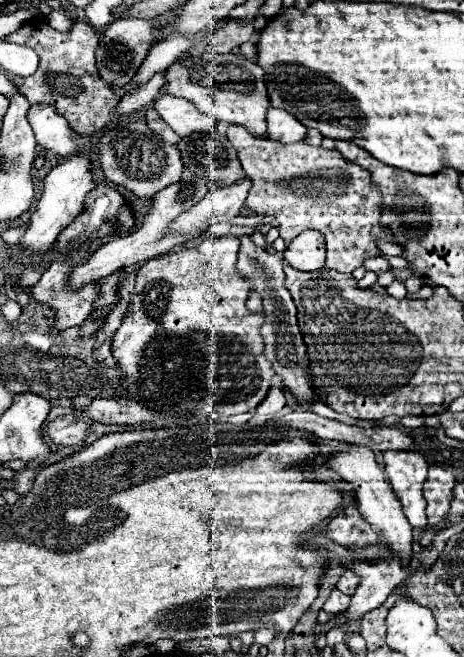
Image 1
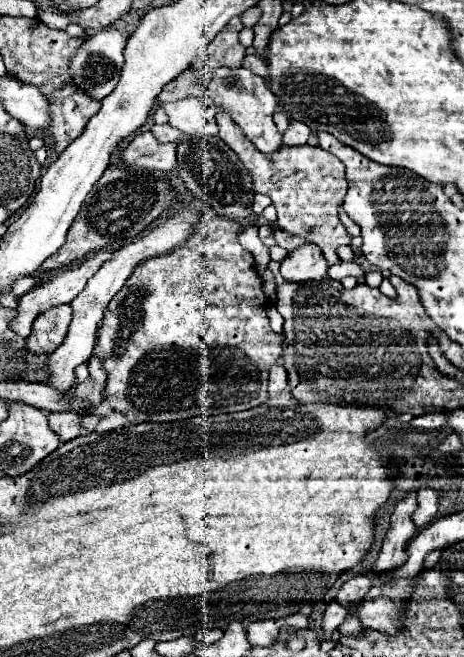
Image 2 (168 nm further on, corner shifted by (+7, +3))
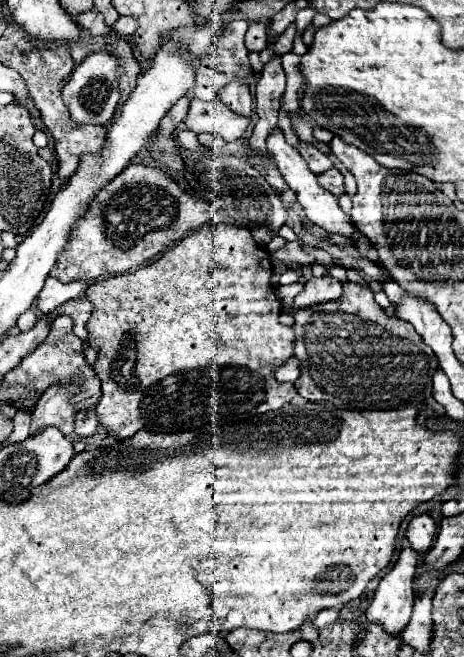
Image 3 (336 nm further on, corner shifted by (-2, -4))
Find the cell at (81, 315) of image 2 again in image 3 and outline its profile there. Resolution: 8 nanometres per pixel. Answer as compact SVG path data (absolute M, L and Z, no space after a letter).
M51 386L37 402L31 420L31 436L45 430L47 426L59 428L65 436L73 432L75 410L67 402L67 392L63 388Z

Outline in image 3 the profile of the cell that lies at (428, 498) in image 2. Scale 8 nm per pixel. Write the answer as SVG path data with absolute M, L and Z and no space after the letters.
M423 514L423 516L415 516L409 522L405 538L409 540L411 548L417 554L425 554L425 552L431 550L431 544L435 540L435 532L437 532L437 526L435 526L433 518L427 516L427 514Z

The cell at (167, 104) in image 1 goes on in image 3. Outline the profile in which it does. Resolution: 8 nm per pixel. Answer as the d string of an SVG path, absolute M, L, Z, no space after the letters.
M195 98L191 102L185 124L195 134L201 134L201 132L221 134L225 138L225 142L233 142L247 134L247 128L251 126L251 118L235 114L233 110L223 106L221 100L203 102L203 100Z

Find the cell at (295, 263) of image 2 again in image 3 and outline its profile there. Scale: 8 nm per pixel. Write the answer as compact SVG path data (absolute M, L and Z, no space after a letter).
M325 276L325 278L313 278L305 284L303 292L295 296L295 302L293 302L293 308L299 310L299 308L311 308L315 304L323 304L323 302L333 302L333 300L339 300L341 296L341 284L331 278L331 276Z

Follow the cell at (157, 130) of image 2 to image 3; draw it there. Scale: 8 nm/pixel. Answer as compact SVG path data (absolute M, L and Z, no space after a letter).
M191 130L179 132L179 134L177 134L177 144L179 144L181 148L195 150L195 152L199 152L199 154L205 154L205 152L207 152L207 148L203 148L203 146L199 144L199 140L197 140L197 134L195 134L195 132L191 132Z

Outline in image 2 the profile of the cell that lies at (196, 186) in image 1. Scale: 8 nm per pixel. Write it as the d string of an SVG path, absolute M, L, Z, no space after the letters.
M102 249L98 251L94 257L82 261L78 267L72 267L72 269L62 269L62 271L56 271L50 279L42 281L40 285L36 285L32 291L28 291L24 297L20 297L20 303L18 303L18 317L10 323L10 327L14 327L14 331L20 335L20 337L28 337L30 335L30 329L32 329L32 321L36 319L36 315L40 315L42 311L54 307L54 305L62 305L62 303L72 303L72 299L84 289L88 277L92 273L96 273L100 269L100 265L104 261L110 261L114 257L114 251L110 249Z

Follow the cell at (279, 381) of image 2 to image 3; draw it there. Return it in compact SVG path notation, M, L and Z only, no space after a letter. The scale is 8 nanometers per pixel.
M291 356L285 360L285 364L281 364L277 370L275 370L275 380L279 382L295 382L301 374L301 366L299 366L299 360L297 356Z

